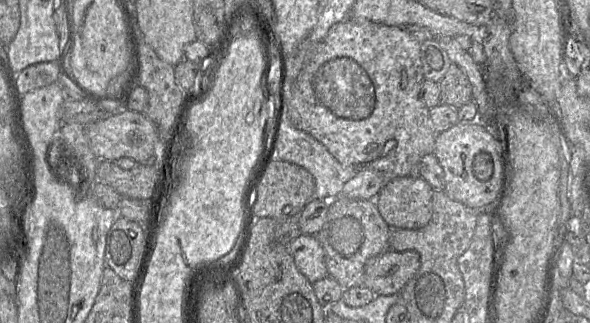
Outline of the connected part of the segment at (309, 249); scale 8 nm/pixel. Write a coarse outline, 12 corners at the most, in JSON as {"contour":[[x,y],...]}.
{"contour":[[301,234],[286,246],[312,284],[328,276],[323,248]]}

